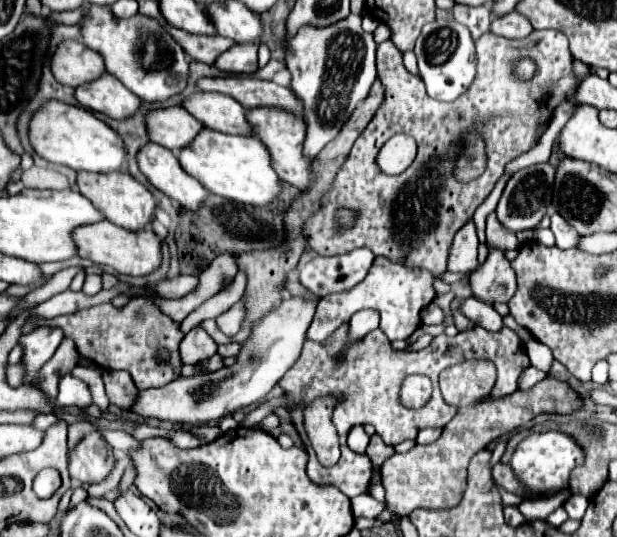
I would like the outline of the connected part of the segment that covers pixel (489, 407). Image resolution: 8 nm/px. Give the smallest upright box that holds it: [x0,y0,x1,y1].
[382,359,582,517]

